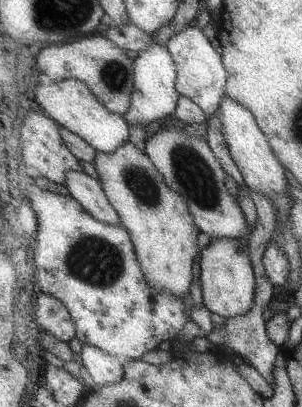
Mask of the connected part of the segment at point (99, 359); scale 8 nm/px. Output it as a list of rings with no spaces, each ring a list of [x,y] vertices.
[[[85,344],[81,357],[84,373],[89,374],[97,386],[116,384],[124,378],[125,362],[101,348]]]

